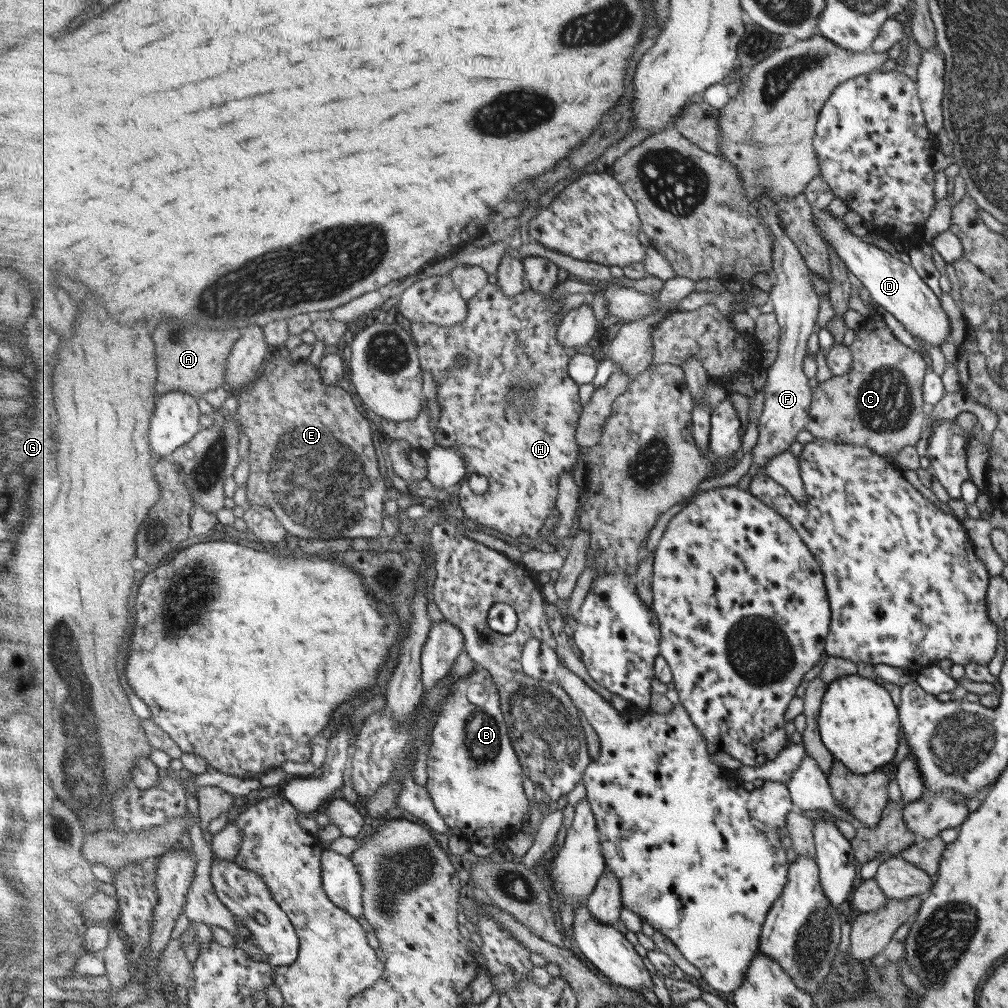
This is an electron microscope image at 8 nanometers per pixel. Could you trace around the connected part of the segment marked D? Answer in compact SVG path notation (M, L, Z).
M825 209L813 214L812 224L822 241L833 248L833 252L845 263L845 268L861 282L872 302L892 314L911 336L939 348L941 343L949 339L951 326L940 306L940 300L907 264L883 252L871 242L866 242L864 238L853 236L841 218L829 216Z

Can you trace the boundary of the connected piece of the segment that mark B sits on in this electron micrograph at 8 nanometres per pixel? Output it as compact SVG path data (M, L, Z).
M479 666L471 676L461 678L451 686L451 692L432 730L426 787L447 825L471 844L517 832L525 822L525 815L529 814L530 800L524 786L524 769L513 747L510 732L504 718L500 690L489 670Z

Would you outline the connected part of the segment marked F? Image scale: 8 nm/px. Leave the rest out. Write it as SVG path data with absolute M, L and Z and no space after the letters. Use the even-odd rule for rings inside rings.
M767 193L759 199L758 210L763 220L770 227L770 234L774 237L773 261L774 283L770 291L770 303L778 316L781 327L779 342L779 356L773 367L768 370L767 382L763 386L765 402L762 414L758 419L758 442L752 448L758 472L765 472L767 463L779 453L788 450L797 441L799 432L809 421L808 408L812 391L807 385L808 378L801 371L802 360L806 357L806 342L811 334L816 332L816 316L818 313L819 297L811 283L812 274L801 257L801 250L789 237L783 219L779 215L778 202L771 199Z

